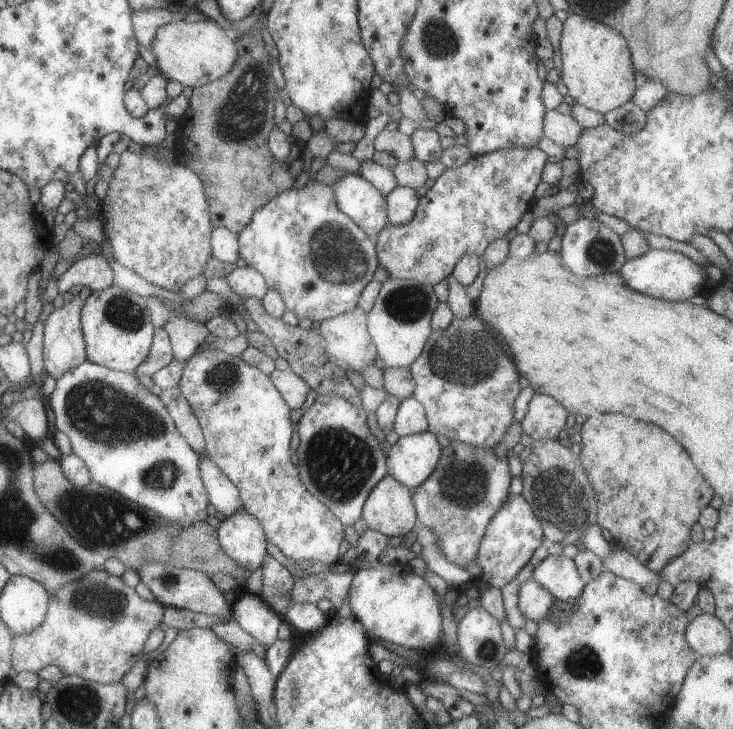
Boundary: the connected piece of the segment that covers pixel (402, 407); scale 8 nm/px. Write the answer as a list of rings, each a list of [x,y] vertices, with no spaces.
[[[412,394],[399,402],[394,418],[393,430],[399,437],[428,430],[424,408]]]

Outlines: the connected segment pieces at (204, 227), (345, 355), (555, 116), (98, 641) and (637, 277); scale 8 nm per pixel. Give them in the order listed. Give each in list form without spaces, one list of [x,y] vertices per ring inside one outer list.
[[[172,133],[166,134],[163,142],[157,146],[145,146],[141,152],[121,152],[117,167],[107,184],[106,195],[100,200],[100,219],[115,261],[141,276],[145,282],[177,295],[185,282],[203,274],[203,268],[211,256],[213,226],[209,220],[203,184],[197,174],[185,164],[158,159],[163,151],[173,150],[174,139]]]
[[[355,306],[349,312],[343,312],[343,314],[327,320],[323,319],[319,324],[316,324],[319,334],[321,334],[322,342],[324,343],[323,350],[325,350],[325,354],[343,372],[347,372],[347,370],[349,372],[363,372],[367,366],[373,364],[377,356],[375,344],[373,344],[367,332],[367,313],[363,312],[361,307]]]
[[[556,109],[545,110],[543,114],[543,134],[559,146],[573,146],[581,136],[581,126],[571,115],[559,113]]]
[[[105,569],[102,570],[91,570],[91,572],[87,572],[83,578],[79,578],[79,580],[74,580],[73,582],[69,582],[69,584],[63,584],[61,588],[55,588],[53,592],[49,593],[49,602],[47,603],[47,612],[45,615],[45,620],[43,620],[43,624],[39,626],[39,628],[35,628],[33,632],[29,634],[15,635],[12,638],[12,653],[11,653],[11,664],[14,668],[15,672],[27,671],[27,672],[39,672],[41,668],[47,665],[53,665],[59,668],[64,675],[77,675],[81,678],[87,679],[89,681],[95,681],[101,684],[109,684],[116,683],[123,678],[123,674],[135,664],[135,662],[141,658],[143,654],[143,646],[147,636],[151,633],[151,630],[154,630],[159,626],[159,623],[162,622],[162,616],[164,613],[164,605],[161,602],[152,599],[145,600],[139,597],[133,588],[127,587],[123,580],[120,577],[114,577],[105,572]]]
[[[650,248],[649,252],[643,254],[643,256],[625,259],[618,272],[623,284],[629,286],[631,290],[669,302],[689,300],[693,296],[697,296],[707,278],[705,268],[695,264],[680,252],[668,249]]]

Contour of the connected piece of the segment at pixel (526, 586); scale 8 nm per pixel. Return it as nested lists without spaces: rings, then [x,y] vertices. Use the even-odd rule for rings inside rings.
[[[533,577],[527,578],[523,584],[517,586],[518,609],[525,620],[537,622],[549,613],[549,608],[554,602],[553,596],[539,586]]]

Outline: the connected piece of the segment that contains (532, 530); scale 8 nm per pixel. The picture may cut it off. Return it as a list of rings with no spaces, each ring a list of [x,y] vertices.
[[[508,494],[505,502],[499,510],[491,516],[487,528],[481,536],[475,562],[481,570],[479,578],[483,578],[487,584],[500,589],[509,580],[515,578],[515,574],[530,562],[531,554],[545,543],[544,534],[537,517],[525,498],[521,494]]]

